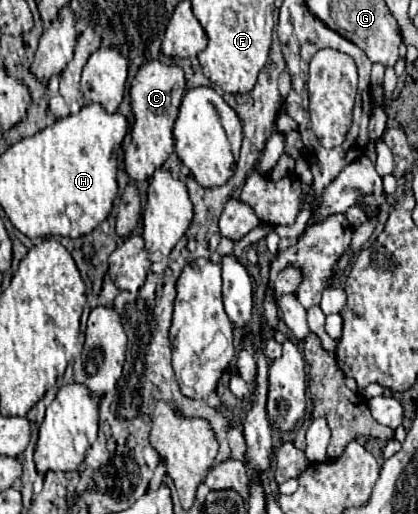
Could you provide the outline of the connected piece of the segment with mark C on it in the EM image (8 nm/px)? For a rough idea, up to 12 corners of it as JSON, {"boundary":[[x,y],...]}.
{"boundary":[[152,60],[130,86],[130,178],[148,180],[174,152],[186,94],[180,66]]}

